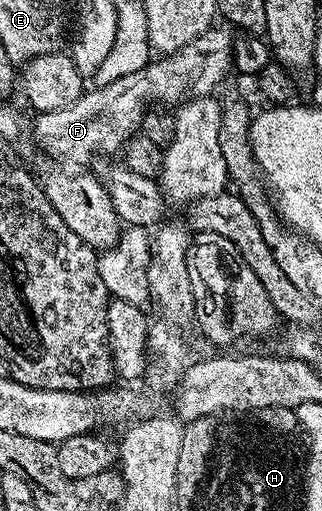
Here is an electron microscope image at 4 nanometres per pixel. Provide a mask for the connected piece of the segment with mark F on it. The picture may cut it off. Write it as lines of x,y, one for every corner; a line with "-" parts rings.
225,25
209,28
195,40
179,50
164,54
159,58
150,60
143,69
119,77
111,81
109,85
93,87
86,90
81,97
67,108
54,110
53,112
39,113
31,123
31,135
37,138
38,145
55,157
66,157
75,165
83,165
97,151
117,152
129,142
140,130
140,123
146,113
149,101
155,99
175,99
179,95
192,98
207,97
213,93
213,89
224,79
225,73
232,70
234,32

